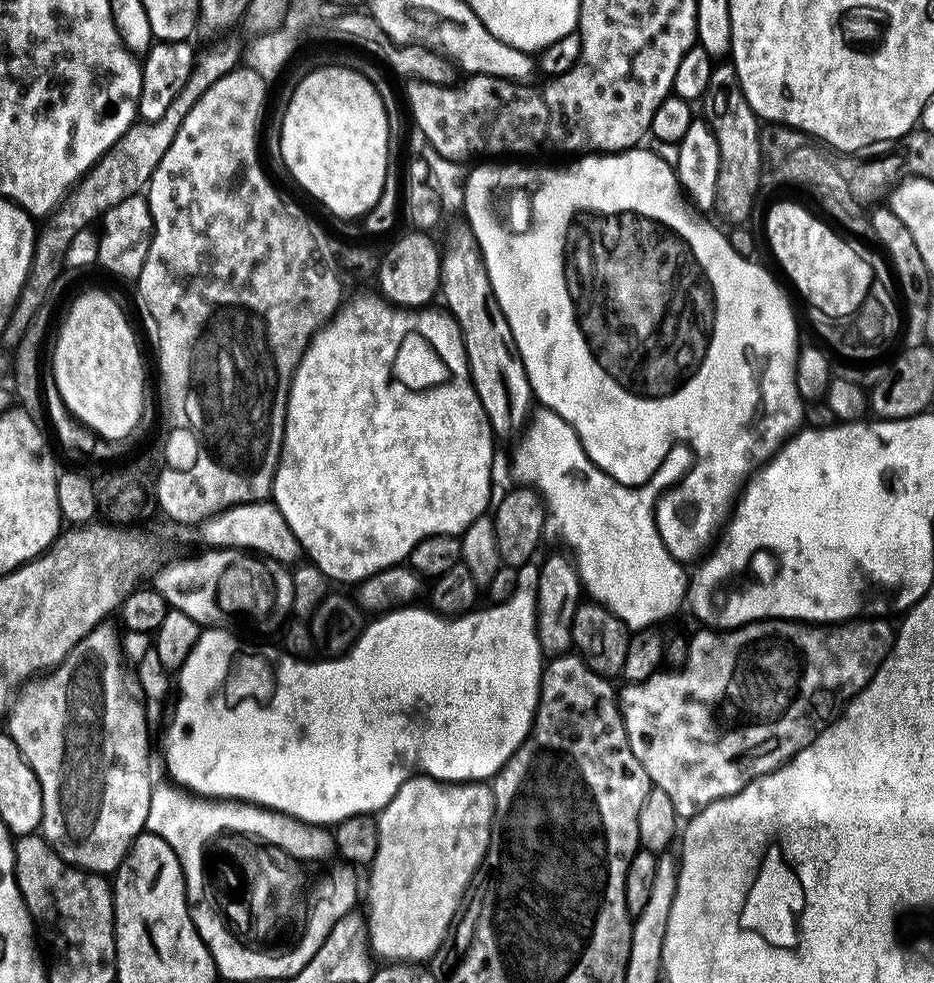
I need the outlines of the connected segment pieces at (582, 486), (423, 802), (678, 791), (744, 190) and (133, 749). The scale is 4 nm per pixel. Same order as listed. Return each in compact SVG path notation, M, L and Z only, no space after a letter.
M543 406L537 407L527 417L528 429L519 433L520 441L512 452L512 476L520 486L535 488L544 501L546 528L569 548L571 559L580 575L583 591L588 592L595 603L610 610L633 633L640 634L651 624L672 616L685 603L688 595L689 573L684 573L685 565L675 560L662 542L656 525L655 483L641 482L635 486L618 482L606 474L586 454L578 434L554 410Z
M413 775L398 790L375 817L376 829L378 830L378 850L374 854L368 872L368 912L366 911L366 923L368 925L368 938L370 948L377 957L380 956L384 962L428 962L432 955L441 951L442 945L449 939L450 929L465 903L466 897L480 871L484 855L488 853L488 844L492 841L492 826L496 819L496 799L491 787L487 783L477 782L475 784L444 784L440 780L431 780L429 776Z
M857 618L842 624L821 626L794 620L759 620L741 628L700 630L700 633L690 640L688 659L682 666L668 670L672 672L657 670L641 684L625 683L624 689L619 689L620 713L626 726L626 738L630 738L630 750L634 750L634 758L642 762L646 774L652 779L652 787L663 790L669 796L670 802L674 802L677 817L697 816L712 802L738 794L738 790L745 788L751 780L780 768L787 760L797 756L803 748L810 746L810 742L814 742L814 738L820 735L822 729L836 719L844 705L865 688L880 663L890 654L896 634L893 625L888 625L888 622L884 618Z
M720 62L713 67L709 85L706 86L702 97L703 104L705 112L703 115L714 130L714 138L718 138L720 147L720 169L714 212L722 219L729 220L729 225L740 226L751 217L752 209L757 203L756 187L760 184L760 172L762 173L760 154L762 124L750 102L746 102L736 77L736 67L731 62Z
M105 622L97 626L87 636L82 638L66 654L66 658L56 668L39 678L33 678L23 685L15 693L14 699L6 713L8 728L6 735L18 746L18 750L26 758L26 762L34 770L38 782L42 786L42 822L39 831L45 842L60 855L67 864L73 864L75 868L83 868L86 872L99 872L101 874L115 873L120 863L124 861L125 854L130 850L134 838L146 829L146 818L150 814L150 794L154 787L152 772L148 769L148 733L150 727L147 716L144 713L144 701L141 699L140 684L137 677L124 665L124 652L120 649L120 636Z

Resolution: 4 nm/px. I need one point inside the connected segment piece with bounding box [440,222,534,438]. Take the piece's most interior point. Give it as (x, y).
(499, 378)

